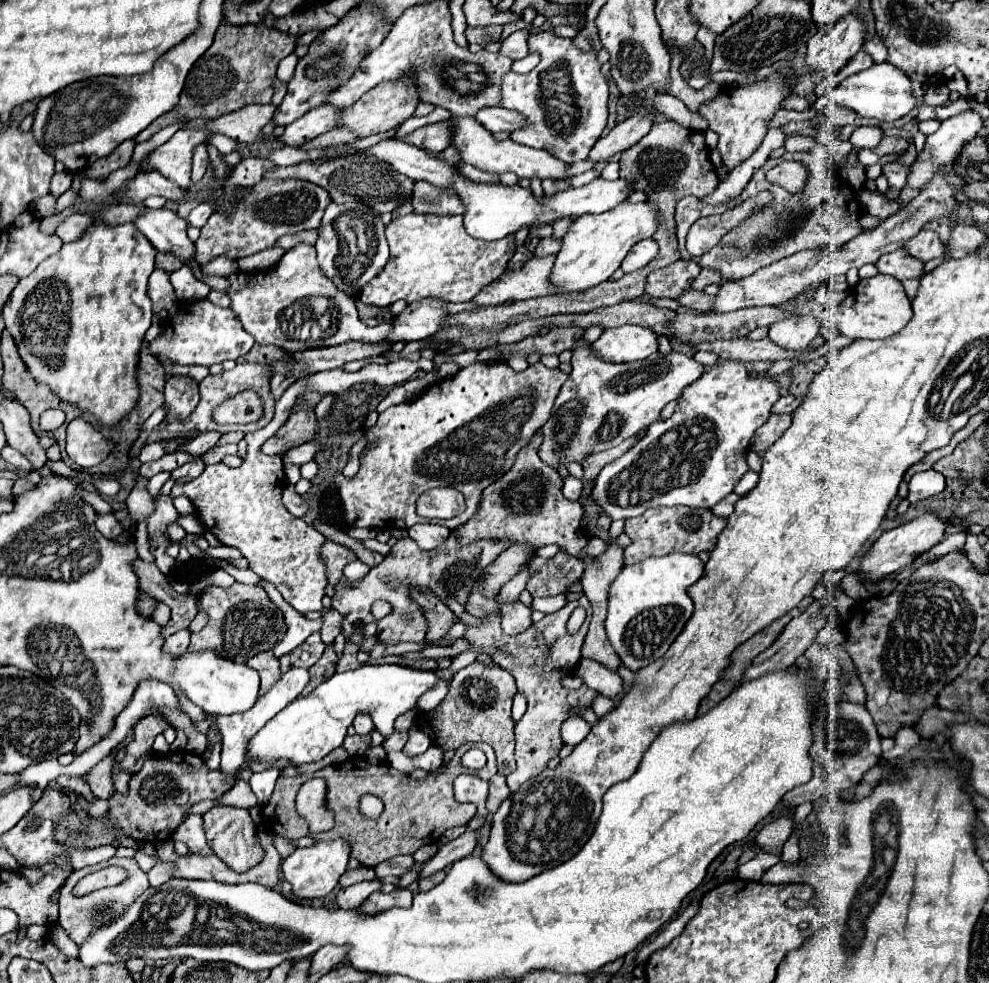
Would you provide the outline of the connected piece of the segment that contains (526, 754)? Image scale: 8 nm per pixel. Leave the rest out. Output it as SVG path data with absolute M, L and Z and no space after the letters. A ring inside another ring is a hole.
M581 595L577 601L571 601L565 607L561 607L559 611L545 615L539 623L533 623L529 627L529 631L523 631L521 635L515 635L515 637L509 637L501 631L499 619L495 619L495 615L485 617L487 625L481 625L481 627L469 625L469 629L465 633L465 637L471 641L471 647L477 649L479 653L491 655L497 665L507 669L515 677L517 689L527 697L527 711L515 725L517 771L513 771L507 777L507 785L511 791L517 791L525 781L539 775L547 767L547 761L553 759L559 753L559 749L563 747L559 729L561 729L561 723L569 717L569 709L573 707L573 691L561 687L561 677L573 673L573 669L577 667L577 661L581 661L581 647L583 647L591 617L590 601L585 595ZM579 605L585 607L585 623L581 625L579 633L567 635L565 623L567 623L571 611ZM541 645L545 645L545 651L539 649Z

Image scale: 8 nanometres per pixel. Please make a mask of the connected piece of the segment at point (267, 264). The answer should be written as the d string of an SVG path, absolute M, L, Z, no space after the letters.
M273 247L273 249L267 249L255 255L238 259L237 264L239 270L246 273L266 271L273 267L273 265L283 257L283 253L285 253L285 249Z

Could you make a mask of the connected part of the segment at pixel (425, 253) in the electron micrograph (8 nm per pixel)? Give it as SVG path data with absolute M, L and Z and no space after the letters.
M409 213L391 221L385 227L391 257L385 271L369 281L359 299L377 307L393 305L399 299L409 303L425 297L441 297L451 303L471 301L493 277L501 277L507 261L515 255L515 237L503 237L497 241L483 241L471 237L463 227L463 215L431 215Z

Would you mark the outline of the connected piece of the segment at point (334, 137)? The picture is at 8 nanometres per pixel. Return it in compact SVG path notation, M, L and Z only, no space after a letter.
M336 128L327 133L324 133L307 143L303 143L299 149L303 151L313 151L319 147L335 146L345 143L352 143L358 139L357 135L345 128Z

